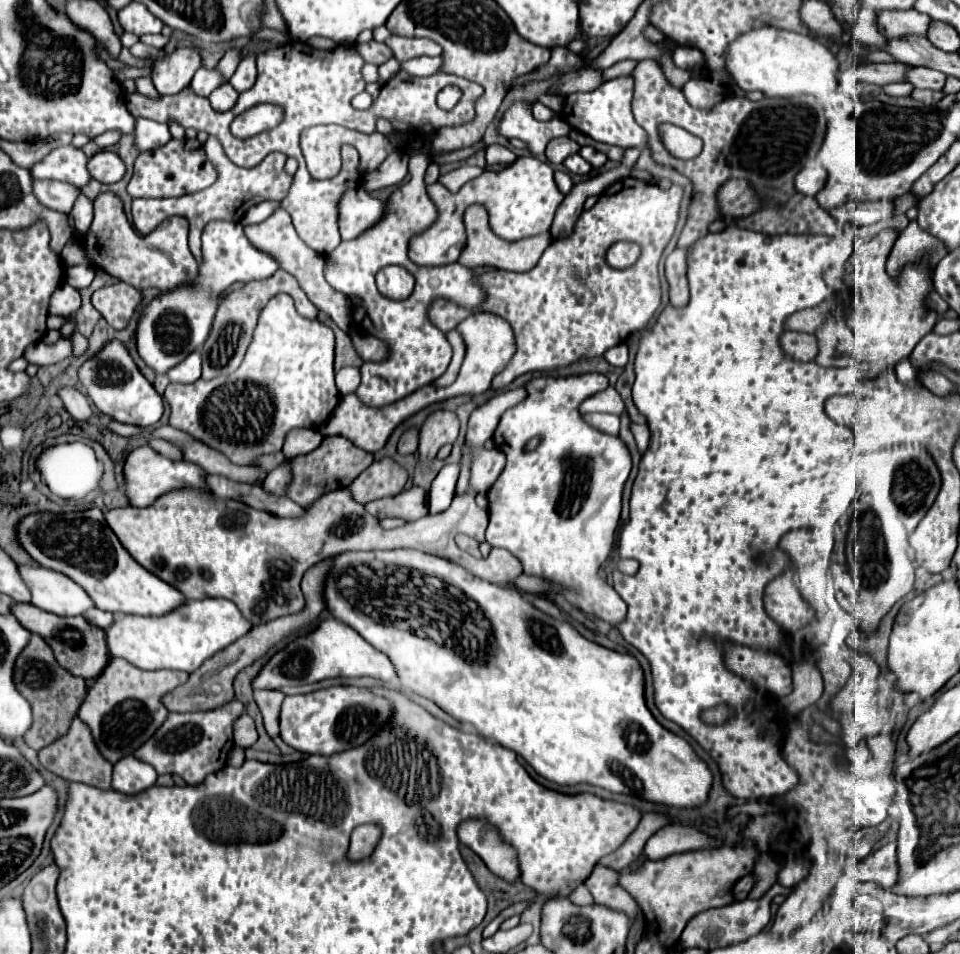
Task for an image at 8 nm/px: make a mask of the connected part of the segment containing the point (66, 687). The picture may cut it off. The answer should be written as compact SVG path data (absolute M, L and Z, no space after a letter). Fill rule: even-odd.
M31 635L29 645L21 651L21 657L17 657L15 685L19 687L21 695L33 705L33 729L25 733L25 743L37 751L51 745L69 731L71 721L77 717L77 711L87 697L85 679L75 677L67 669L63 669L55 661L51 647L39 635Z

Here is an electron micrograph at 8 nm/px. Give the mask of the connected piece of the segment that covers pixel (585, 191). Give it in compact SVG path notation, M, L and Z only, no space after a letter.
M633 147L633 149L627 149L625 155L623 155L623 161L621 161L621 167L617 169L611 169L607 173L601 173L589 181L583 181L583 183L577 183L569 195L565 195L563 203L559 205L557 213L555 213L555 219L553 219L553 225L551 225L551 237L553 239L565 239L573 233L573 227L579 219L579 215L583 213L583 203L589 195L599 195L603 193L605 187L609 187L611 183L615 183L617 179L623 179L629 175L629 171L633 169L637 157L639 157L641 149Z

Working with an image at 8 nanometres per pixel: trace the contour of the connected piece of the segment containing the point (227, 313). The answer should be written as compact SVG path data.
M285 271L275 273L273 277L263 279L263 281L249 281L243 287L239 287L235 291L229 291L221 299L221 305L219 305L217 315L215 315L215 327L211 329L211 335L209 335L209 339L207 339L207 343L203 345L203 351L201 351L203 379L213 379L213 377L219 377L219 375L227 375L227 373L233 373L239 367L239 363L241 363L241 359L243 359L243 355L245 355L245 351L249 347L251 333L253 333L255 325L257 325L261 309L265 307L265 303L269 303L269 297L273 297L277 293L289 293L295 299L297 311L303 317L309 317L309 319L317 317L315 305L307 299L307 295L299 287L297 279L291 273L285 273Z

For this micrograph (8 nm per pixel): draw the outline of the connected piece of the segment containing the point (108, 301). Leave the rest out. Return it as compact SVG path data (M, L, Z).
M115 283L97 289L91 301L113 329L125 329L133 317L133 311L143 301L143 291L129 283Z

